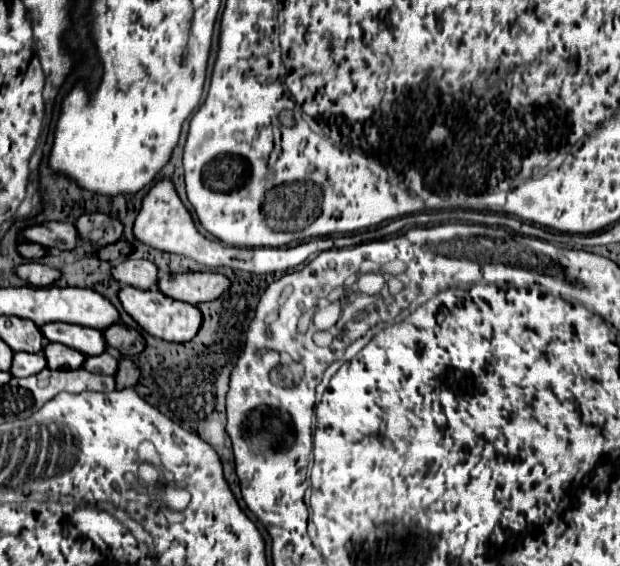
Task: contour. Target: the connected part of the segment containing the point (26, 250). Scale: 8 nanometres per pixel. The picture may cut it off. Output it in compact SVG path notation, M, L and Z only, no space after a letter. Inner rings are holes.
M22 242L22 244L18 246L18 250L20 250L20 254L22 254L24 258L28 258L28 260L40 260L40 258L48 256L48 250L46 250L44 246L40 246L40 244L34 244L34 242Z

